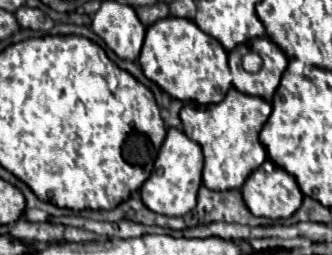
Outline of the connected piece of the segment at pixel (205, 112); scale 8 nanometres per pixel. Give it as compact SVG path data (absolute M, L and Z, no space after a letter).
M230 88L226 98L212 106L194 106L184 104L180 110L180 120L184 134L198 142L204 152L204 170L202 182L210 190L232 190L240 188L244 180L266 160L266 150L258 140L262 126L266 124L272 106L256 96L248 96Z

